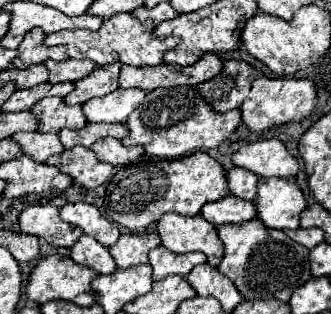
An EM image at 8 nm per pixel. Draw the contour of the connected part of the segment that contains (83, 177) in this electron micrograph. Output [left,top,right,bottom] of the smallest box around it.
[46,146,114,188]

